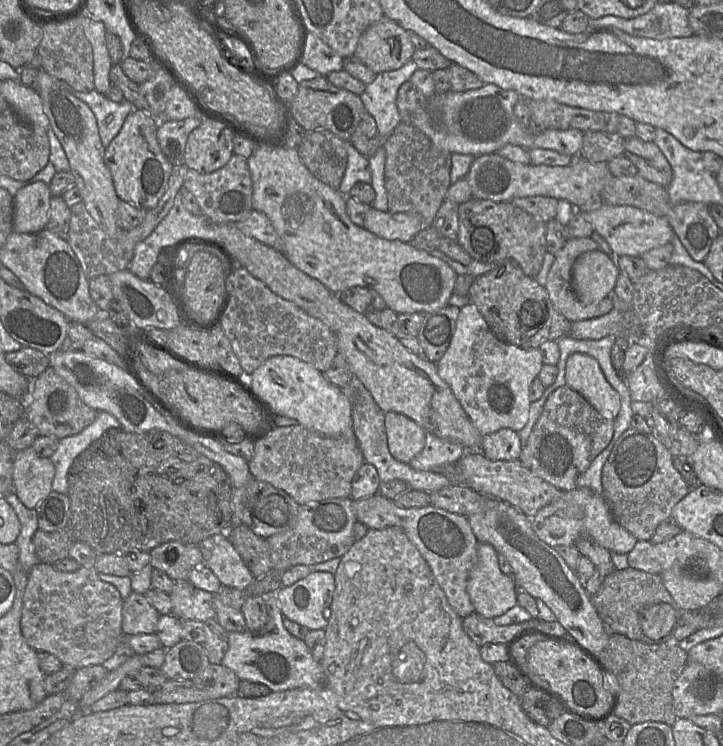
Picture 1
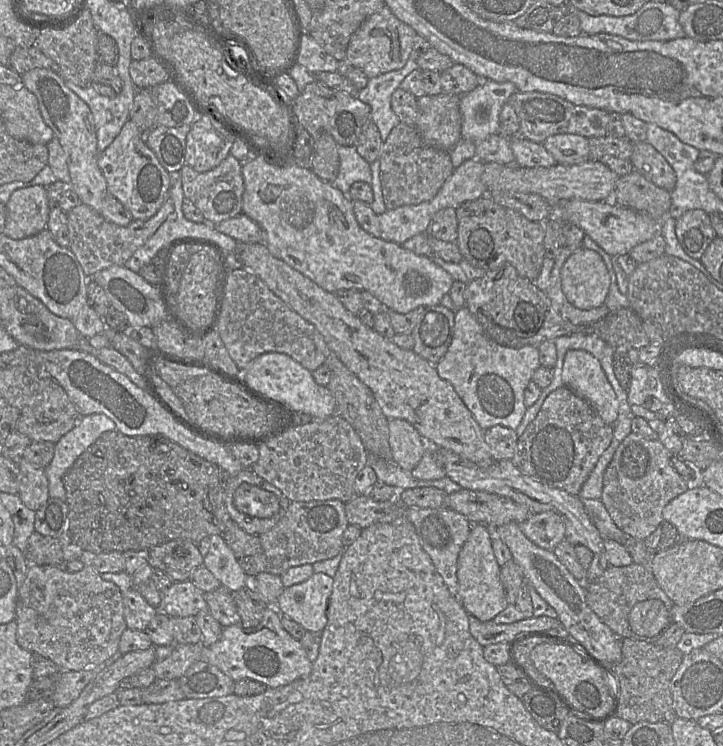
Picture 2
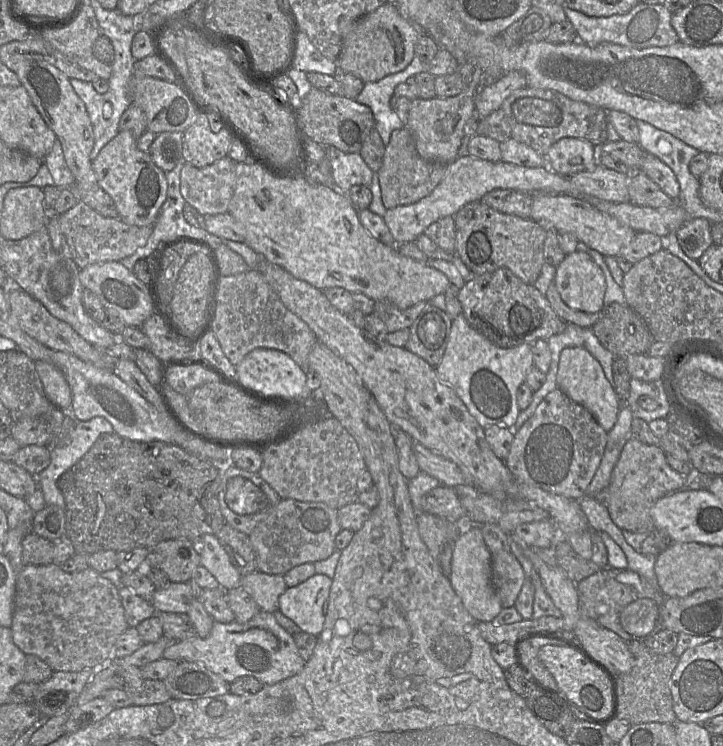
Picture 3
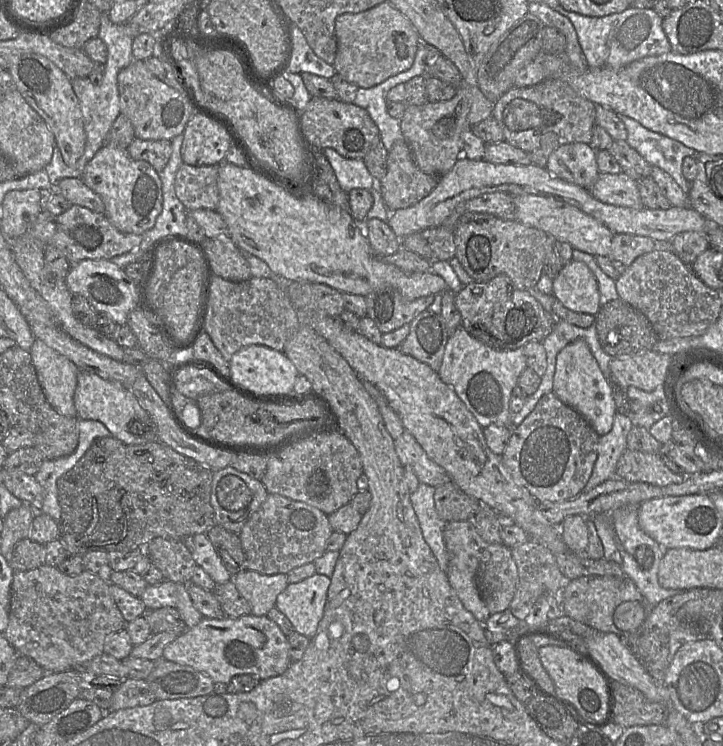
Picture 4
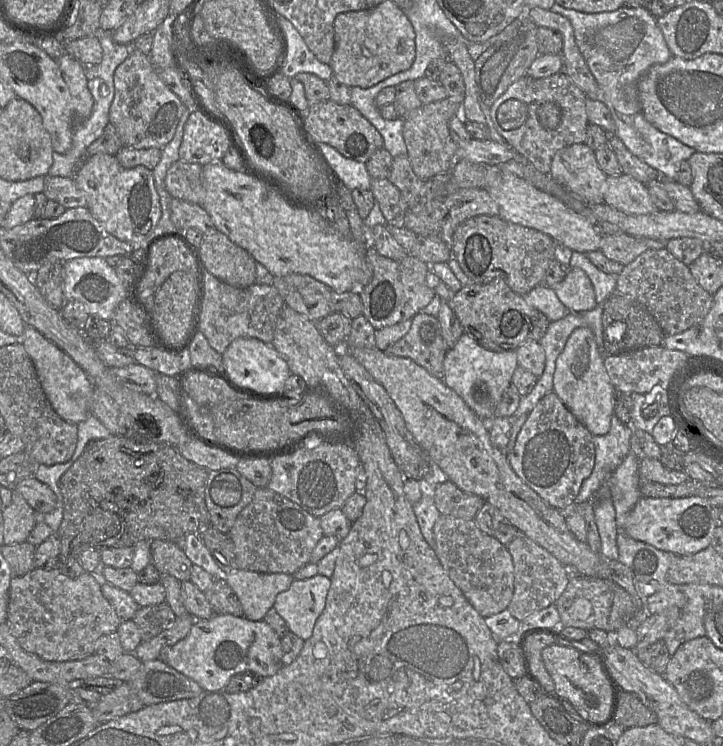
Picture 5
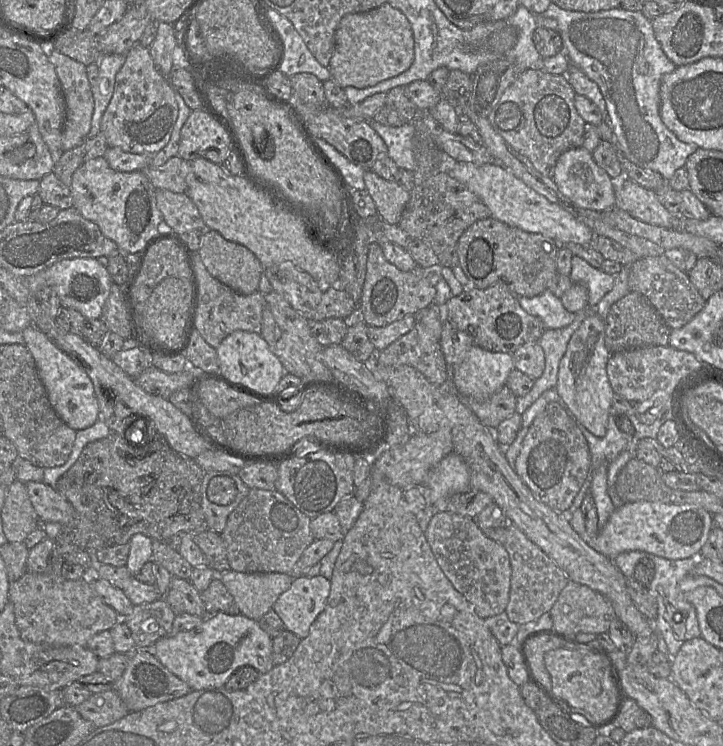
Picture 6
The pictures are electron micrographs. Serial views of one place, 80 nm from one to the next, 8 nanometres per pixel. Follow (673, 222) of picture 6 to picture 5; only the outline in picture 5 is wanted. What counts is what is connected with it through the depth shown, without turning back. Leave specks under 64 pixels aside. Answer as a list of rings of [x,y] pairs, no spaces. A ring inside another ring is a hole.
[[[627,174],[608,176],[604,185],[604,203],[628,214],[660,211],[652,202],[647,185]]]

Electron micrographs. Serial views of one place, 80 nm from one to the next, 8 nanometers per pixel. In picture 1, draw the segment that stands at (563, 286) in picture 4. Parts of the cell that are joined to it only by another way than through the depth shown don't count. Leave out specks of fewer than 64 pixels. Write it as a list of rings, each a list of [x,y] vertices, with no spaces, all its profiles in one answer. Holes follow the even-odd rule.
[[[585,252],[572,267],[573,291],[583,304],[597,304],[614,290],[619,273],[619,268],[604,252]]]

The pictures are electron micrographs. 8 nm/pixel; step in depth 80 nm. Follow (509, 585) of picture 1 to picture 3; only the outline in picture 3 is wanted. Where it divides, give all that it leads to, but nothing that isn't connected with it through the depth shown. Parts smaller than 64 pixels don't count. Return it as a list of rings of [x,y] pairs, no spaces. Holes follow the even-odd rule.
[[[466,525],[453,544],[448,579],[464,608],[478,622],[491,622],[502,610],[500,599],[492,582],[491,560],[492,554],[483,540],[480,525]]]

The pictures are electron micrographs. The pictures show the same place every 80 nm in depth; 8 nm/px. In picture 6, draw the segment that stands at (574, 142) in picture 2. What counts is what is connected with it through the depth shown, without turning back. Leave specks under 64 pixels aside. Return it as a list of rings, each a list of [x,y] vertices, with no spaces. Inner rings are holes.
[[[583,147],[573,148],[560,155],[555,164],[552,179],[559,191],[579,209],[602,212],[615,207],[615,181],[599,167],[592,153]]]

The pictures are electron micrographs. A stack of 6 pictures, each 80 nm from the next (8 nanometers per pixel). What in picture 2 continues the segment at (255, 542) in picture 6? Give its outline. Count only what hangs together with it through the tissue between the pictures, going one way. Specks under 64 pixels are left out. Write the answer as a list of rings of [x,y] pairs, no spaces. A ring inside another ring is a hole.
[[[338,499],[290,502],[284,517],[269,531],[259,535],[266,555],[266,572],[273,575],[282,575],[292,567],[314,564],[334,558],[345,549],[342,537],[348,525],[345,503]]]

